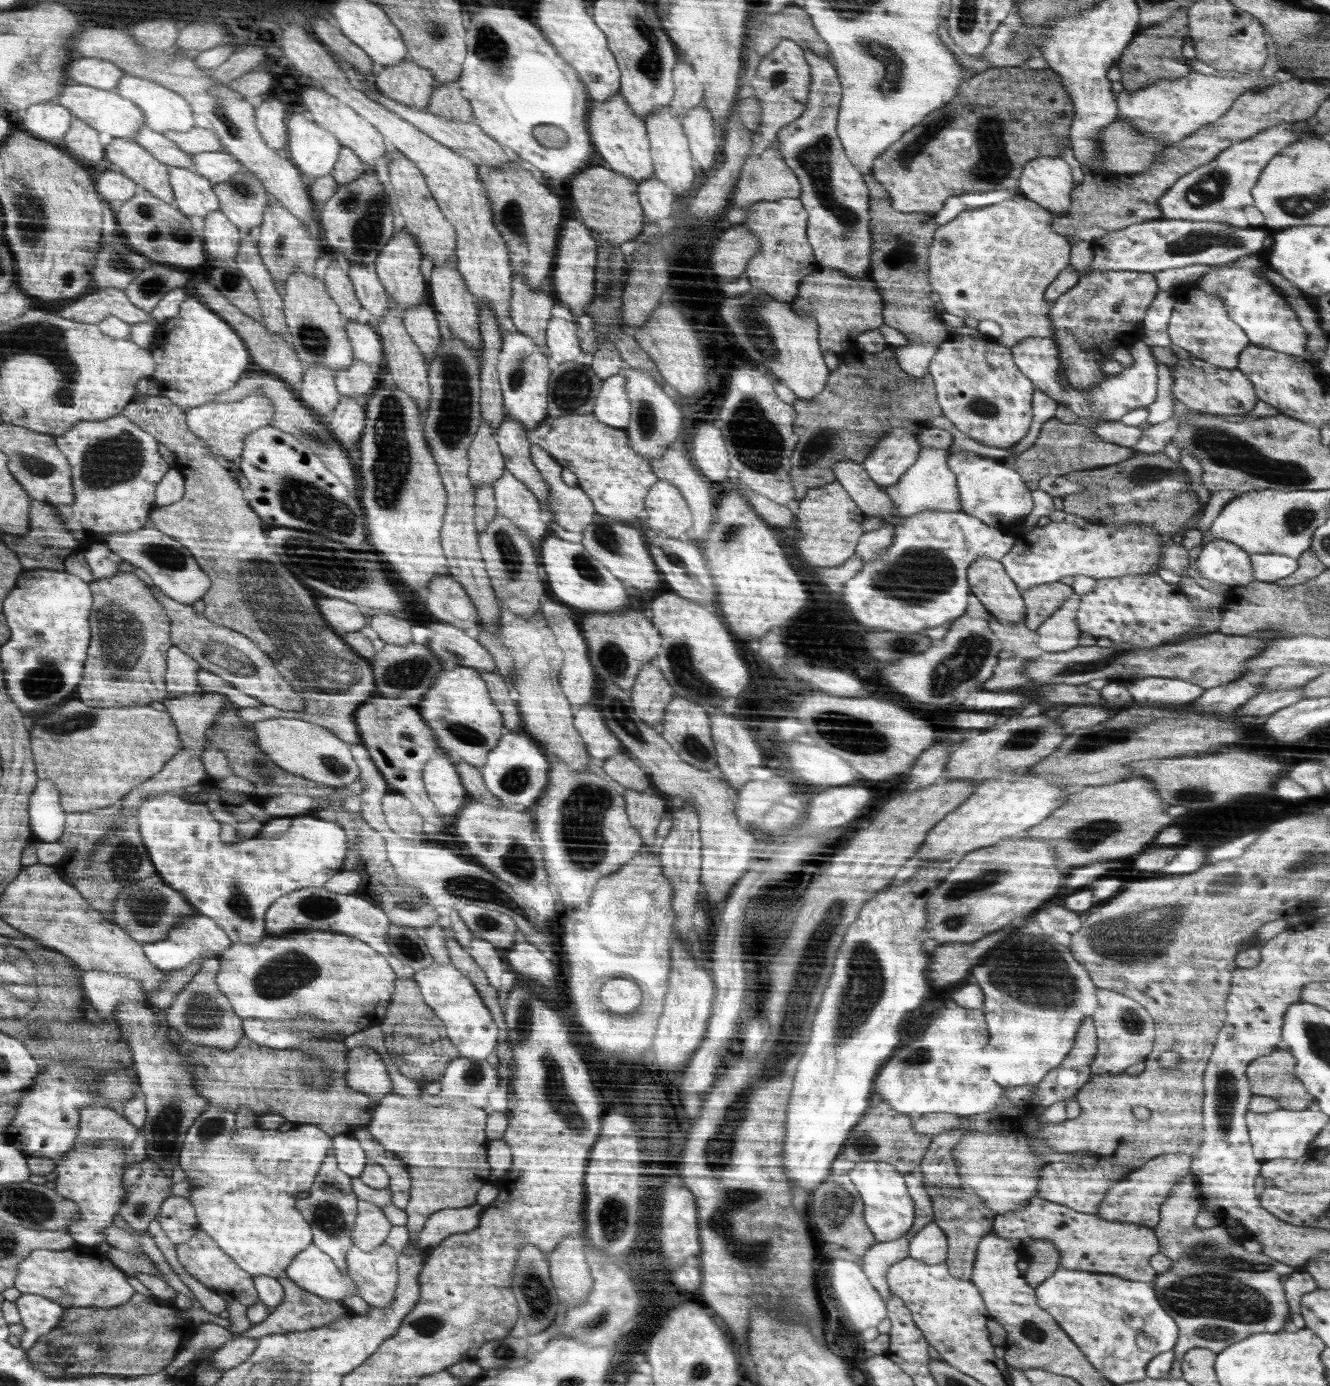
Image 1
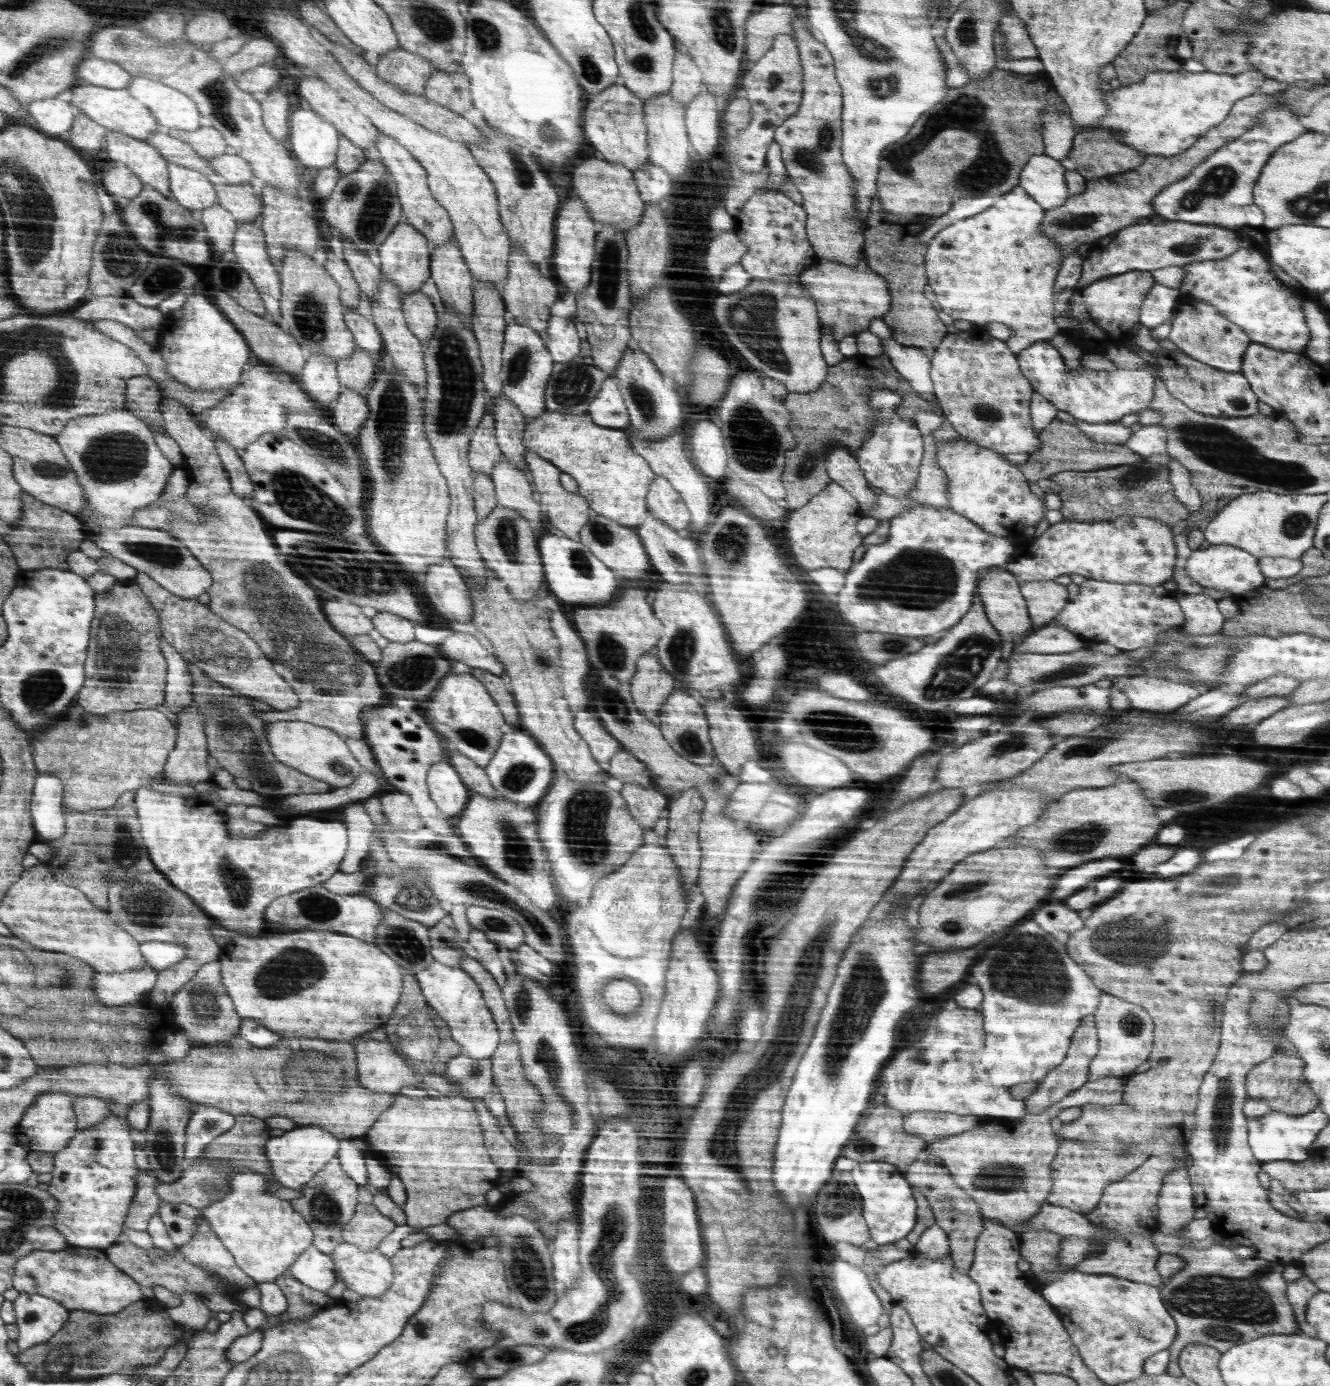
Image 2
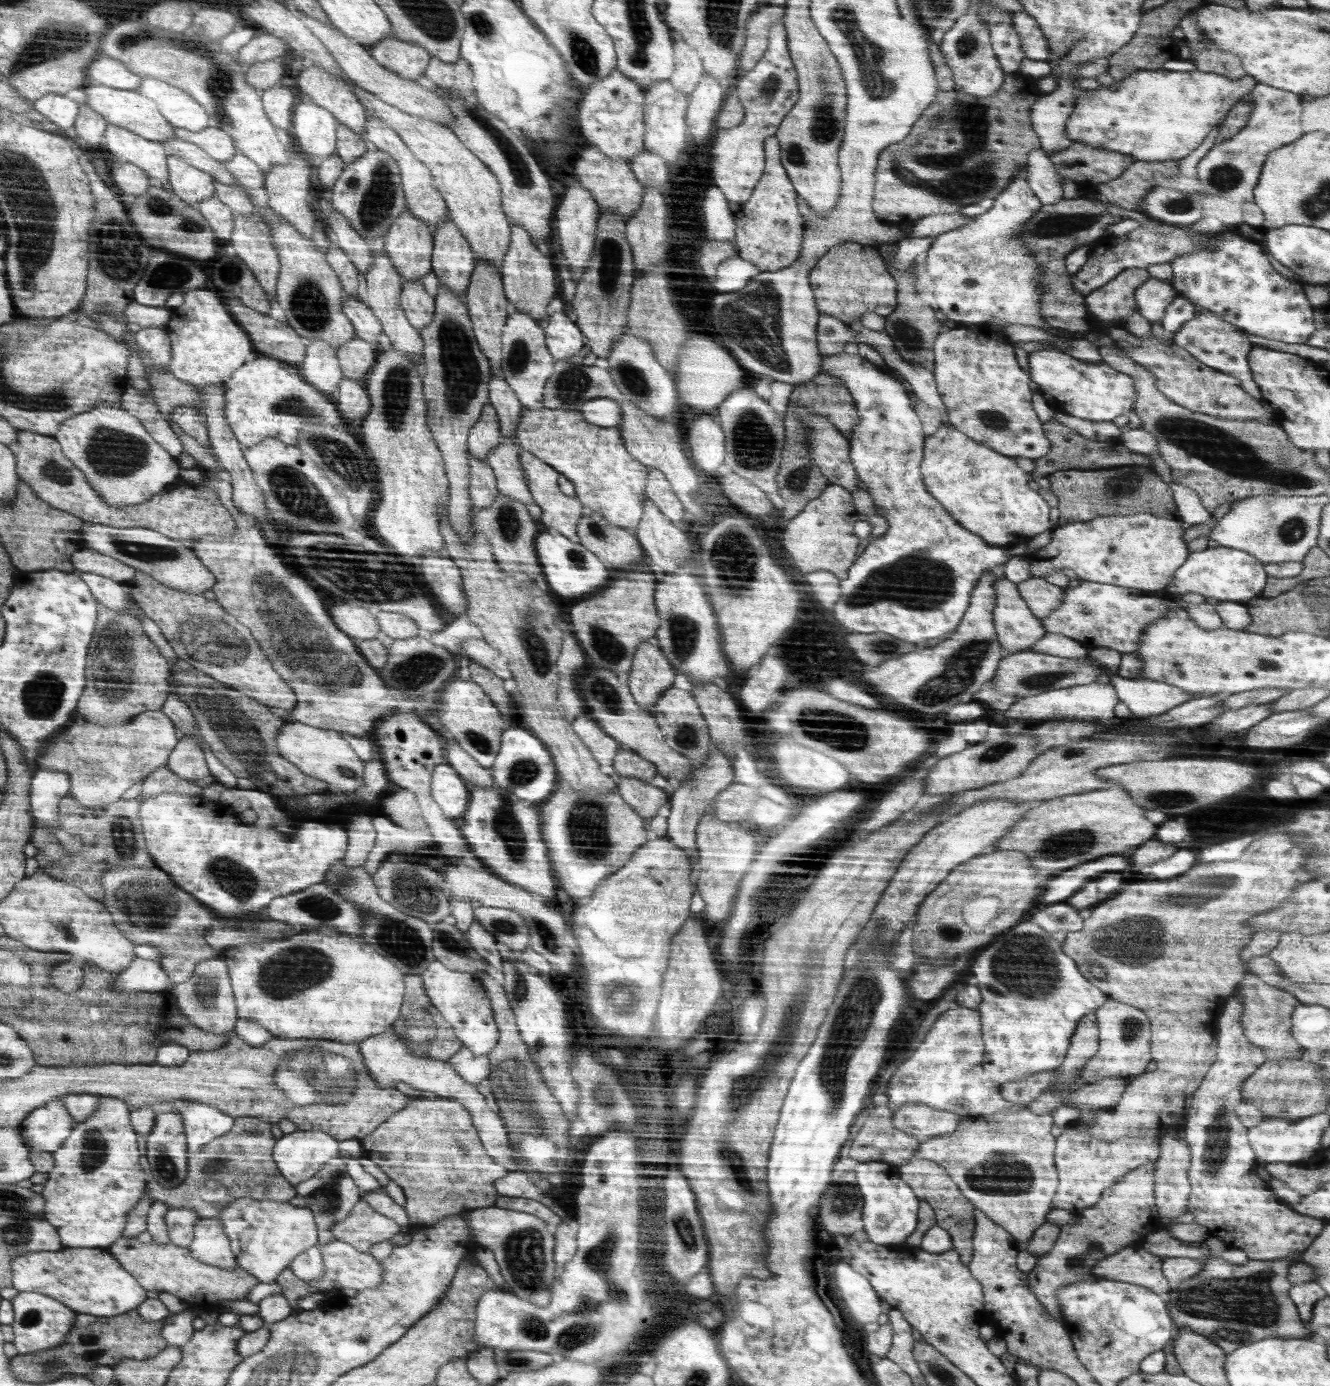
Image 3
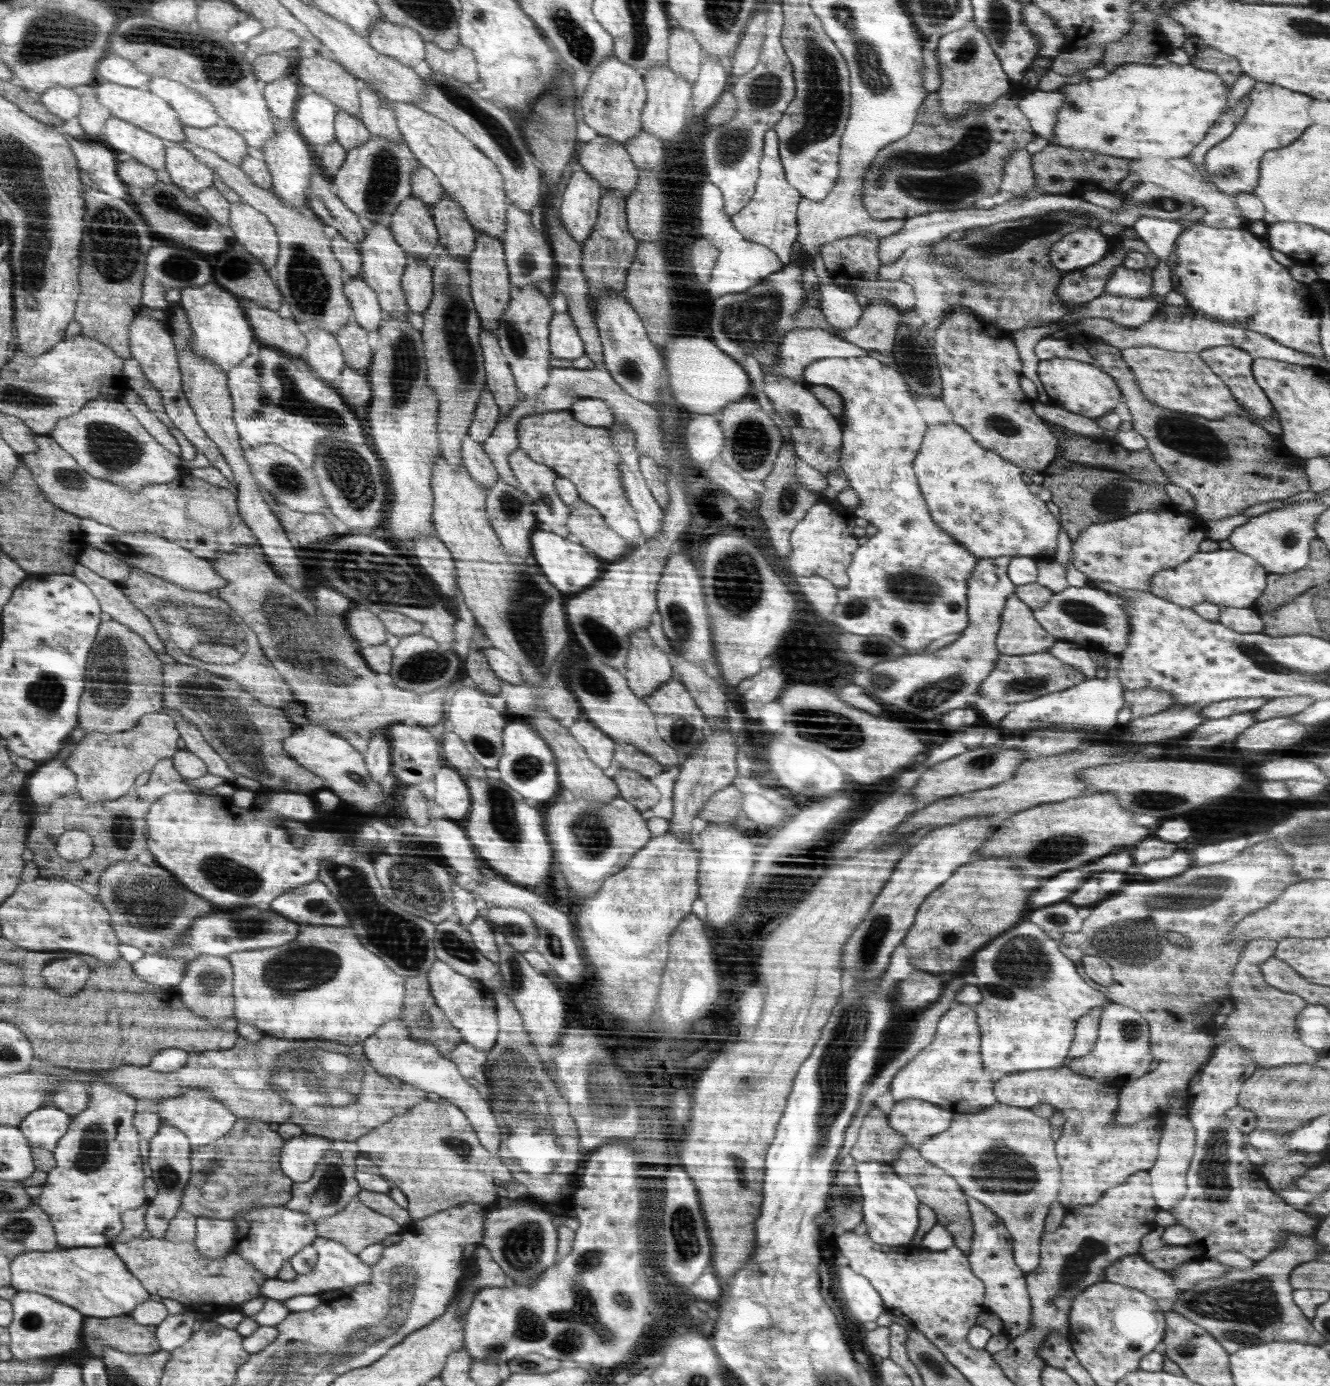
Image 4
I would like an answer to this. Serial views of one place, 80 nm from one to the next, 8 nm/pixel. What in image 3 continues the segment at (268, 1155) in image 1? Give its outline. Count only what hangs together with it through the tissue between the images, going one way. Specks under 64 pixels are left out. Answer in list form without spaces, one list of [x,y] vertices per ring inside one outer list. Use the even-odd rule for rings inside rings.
[[[176,1100],[173,1103],[173,1109],[183,1116],[189,1156],[234,1128],[236,1118],[209,1103],[196,1100]],[[297,1130],[276,1139],[272,1158],[282,1176],[294,1187],[312,1178],[328,1160],[340,1156],[339,1141],[321,1130]],[[242,1197],[220,1209],[218,1219],[237,1264],[259,1282],[274,1282],[300,1254],[319,1242],[312,1211],[292,1206],[290,1202]]]

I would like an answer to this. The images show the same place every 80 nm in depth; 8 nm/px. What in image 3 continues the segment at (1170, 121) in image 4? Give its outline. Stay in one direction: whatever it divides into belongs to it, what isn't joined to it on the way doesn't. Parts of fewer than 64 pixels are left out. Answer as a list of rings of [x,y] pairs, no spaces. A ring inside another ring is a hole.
[[[1163,68],[1139,70],[1124,80],[1118,80],[1115,85],[1086,90],[1087,96],[1076,95],[1073,113],[1066,121],[1067,135],[1072,143],[1078,141],[1085,145],[1104,147],[1133,156],[1136,161],[1183,159],[1200,146],[1212,128],[1227,116],[1233,104],[1237,100],[1248,99],[1257,85],[1256,79],[1246,74],[1242,78],[1231,79],[1197,68],[1187,72]]]

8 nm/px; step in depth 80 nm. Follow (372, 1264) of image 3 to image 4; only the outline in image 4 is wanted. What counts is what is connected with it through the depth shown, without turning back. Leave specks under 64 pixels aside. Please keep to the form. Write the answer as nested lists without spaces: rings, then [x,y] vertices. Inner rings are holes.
[[[318,1237],[312,1243],[312,1246],[317,1252],[317,1263],[314,1271],[304,1275],[297,1275],[298,1277],[292,1282],[286,1282],[277,1278],[268,1279],[262,1286],[262,1292],[260,1292],[259,1296],[285,1301],[299,1294],[318,1294],[335,1289],[344,1290],[346,1287],[353,1288],[370,1280],[370,1267],[366,1266],[366,1264],[360,1264],[360,1258],[356,1254],[348,1252],[341,1242]]]

